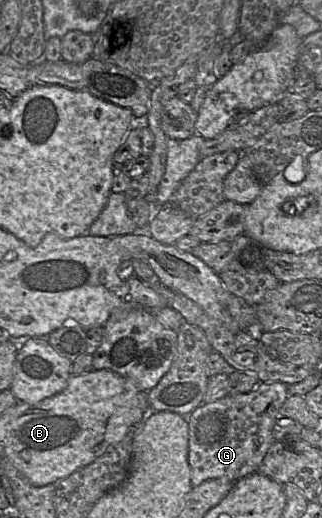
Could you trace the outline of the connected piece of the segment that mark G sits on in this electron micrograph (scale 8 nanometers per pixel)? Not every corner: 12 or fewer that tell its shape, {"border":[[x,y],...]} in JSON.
{"border":[[282,382],[188,416],[191,484],[258,472]]}

